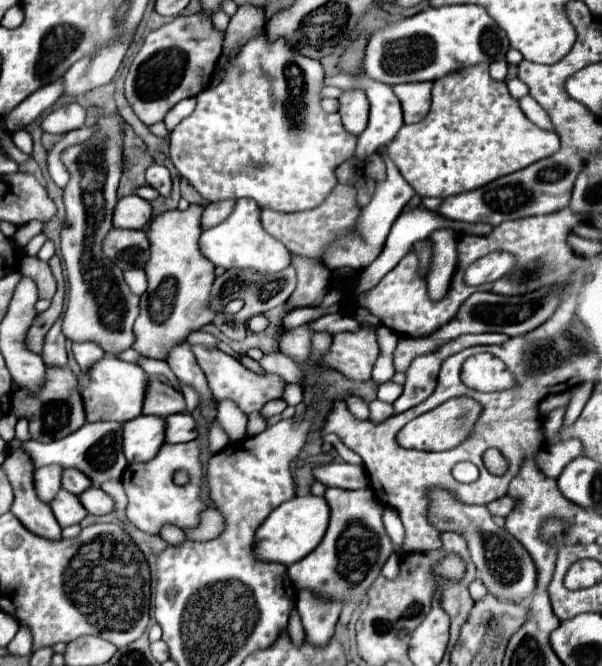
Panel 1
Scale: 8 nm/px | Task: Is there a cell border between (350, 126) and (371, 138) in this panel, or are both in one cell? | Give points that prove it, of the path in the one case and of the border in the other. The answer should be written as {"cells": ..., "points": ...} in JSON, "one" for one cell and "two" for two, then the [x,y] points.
{"cells":"two","points":[[344,91],[359,89],[367,95],[368,103],[370,103],[367,129],[364,129],[364,132],[357,137]]}

